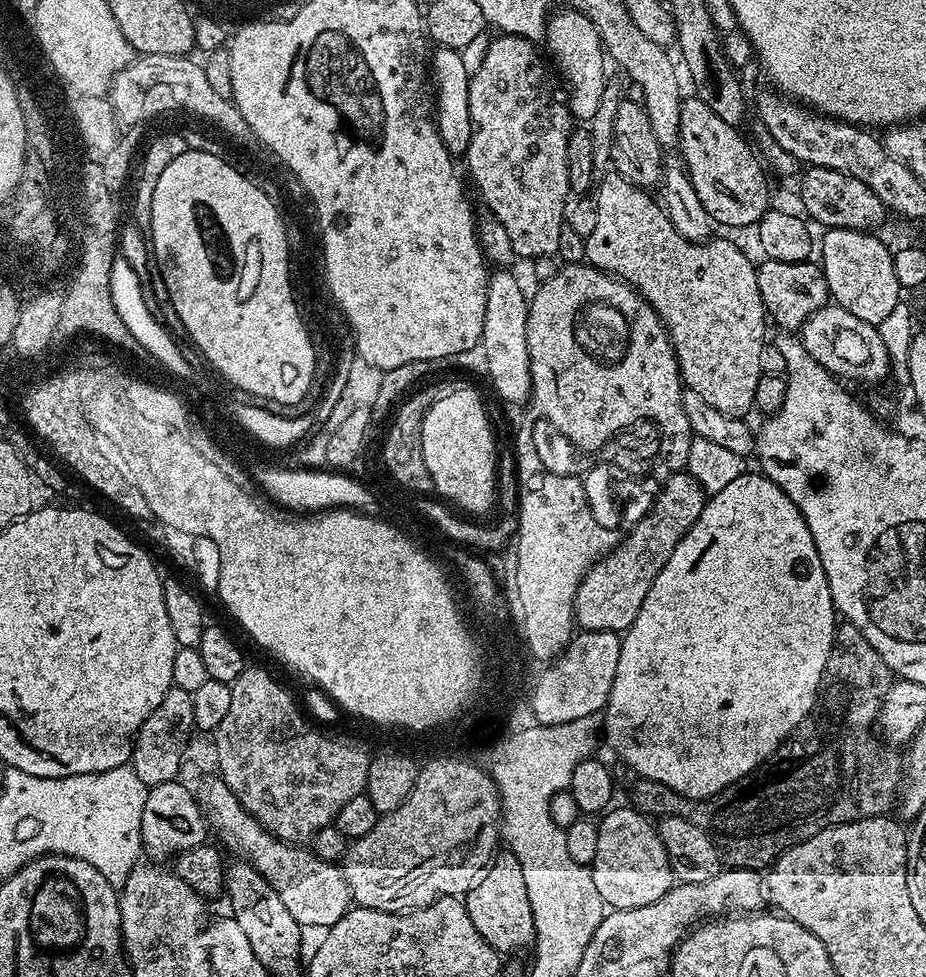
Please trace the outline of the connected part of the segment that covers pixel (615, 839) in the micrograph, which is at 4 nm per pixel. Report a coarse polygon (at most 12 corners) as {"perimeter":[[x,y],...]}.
{"perimeter":[[603,813],[590,861],[609,909],[650,906],[674,886],[657,825]]}

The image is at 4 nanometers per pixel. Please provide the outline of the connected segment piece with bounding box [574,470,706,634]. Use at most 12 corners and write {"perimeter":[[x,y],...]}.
{"perimeter":[[672,470],[652,508],[578,586],[583,631],[627,632],[698,522],[706,493]]}

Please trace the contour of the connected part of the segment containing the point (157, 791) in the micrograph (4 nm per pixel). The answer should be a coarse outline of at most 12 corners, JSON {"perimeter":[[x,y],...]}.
{"perimeter":[[149,788],[142,848],[156,862],[206,840],[193,789]]}

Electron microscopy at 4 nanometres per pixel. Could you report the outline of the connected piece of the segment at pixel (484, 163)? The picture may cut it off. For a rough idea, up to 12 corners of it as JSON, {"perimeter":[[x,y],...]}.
{"perimeter":[[533,41],[468,82],[468,172],[521,260],[555,257],[569,105]]}

